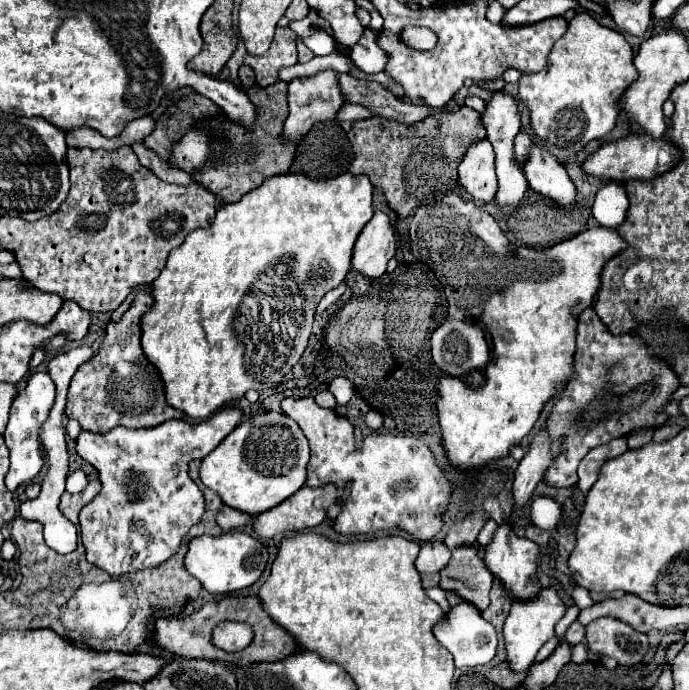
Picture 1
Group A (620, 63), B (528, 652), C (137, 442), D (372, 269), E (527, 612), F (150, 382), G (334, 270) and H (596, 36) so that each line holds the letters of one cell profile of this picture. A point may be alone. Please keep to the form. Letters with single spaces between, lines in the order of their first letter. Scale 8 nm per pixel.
A H
B E
C
D
F
G

